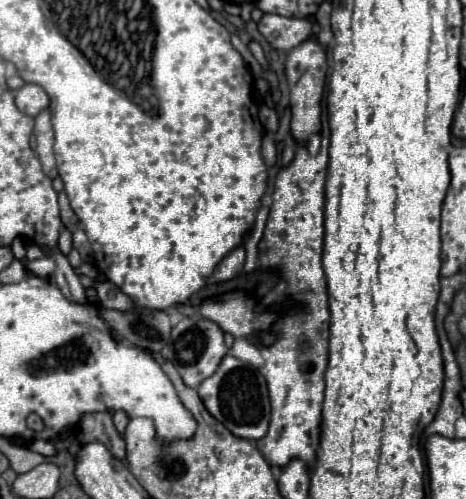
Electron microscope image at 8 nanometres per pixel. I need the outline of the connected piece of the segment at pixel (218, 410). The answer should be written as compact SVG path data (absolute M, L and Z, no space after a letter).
M224 356L220 362L216 374L206 378L198 394L206 406L206 410L218 418L236 438L246 438L246 440L258 440L266 436L268 422L270 422L270 400L268 400L268 390L262 374L250 366L248 362L242 362L234 356Z

